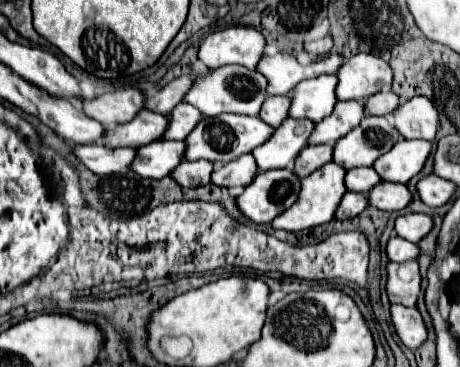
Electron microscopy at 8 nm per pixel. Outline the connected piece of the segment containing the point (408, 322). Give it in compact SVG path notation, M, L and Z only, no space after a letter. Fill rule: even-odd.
M390 305L390 317L396 335L408 349L416 349L422 345L422 341L426 339L426 327L422 323L420 313L414 307Z

